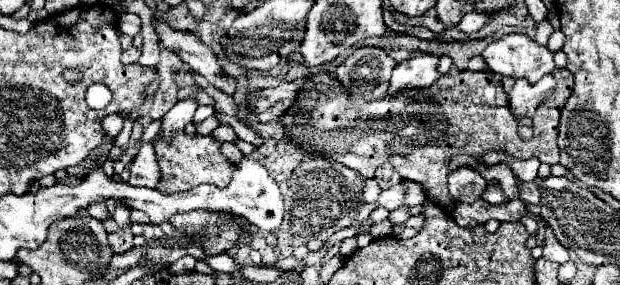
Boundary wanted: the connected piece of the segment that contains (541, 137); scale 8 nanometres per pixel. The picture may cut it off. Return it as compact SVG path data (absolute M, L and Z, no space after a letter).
M556 68L552 72L552 76L556 78L556 88L536 108L536 114L532 118L533 138L522 143L516 143L516 128L513 128L513 125L516 125L516 118L507 105L506 96L508 95L502 89L500 76L496 76L490 70L480 70L480 72L464 70L464 72L458 72L456 78L446 74L446 76L440 76L430 88L416 88L416 90L400 92L396 96L384 96L384 98L376 100L374 104L370 102L362 110L352 110L346 106L346 92L338 80L334 80L328 74L316 74L302 82L298 100L292 106L292 108L296 108L296 112L290 110L280 120L290 130L292 136L300 136L300 142L306 150L310 150L318 156L324 156L324 158L332 158L332 160L356 170L364 178L374 178L374 170L384 162L394 164L396 172L400 172L400 176L404 180L414 180L414 182L422 184L428 200L434 202L436 206L444 208L448 214L452 214L456 208L456 202L452 200L450 192L446 192L446 168L448 168L448 162L452 160L452 156L456 156L456 154L468 154L468 156L480 160L486 152L498 150L498 152L506 152L518 160L535 157L541 163L558 164L557 128L562 106L572 92L574 78L568 74L566 68L562 68L562 70Z

